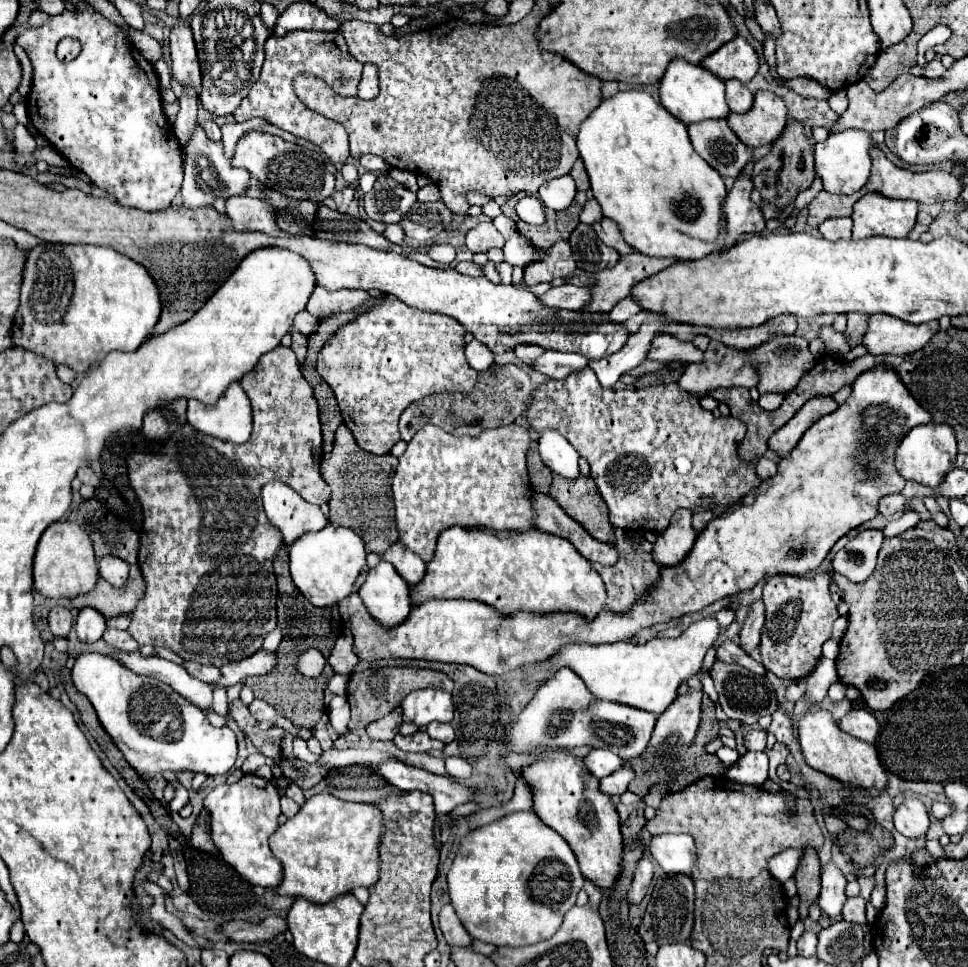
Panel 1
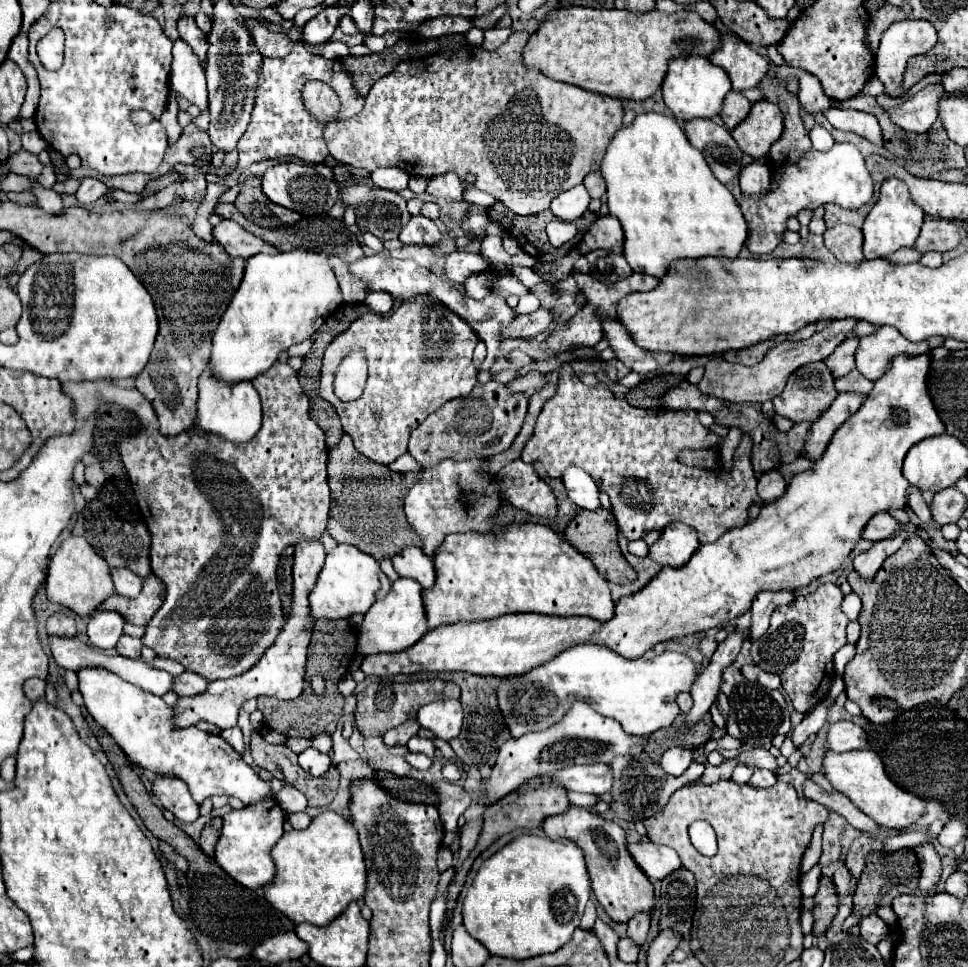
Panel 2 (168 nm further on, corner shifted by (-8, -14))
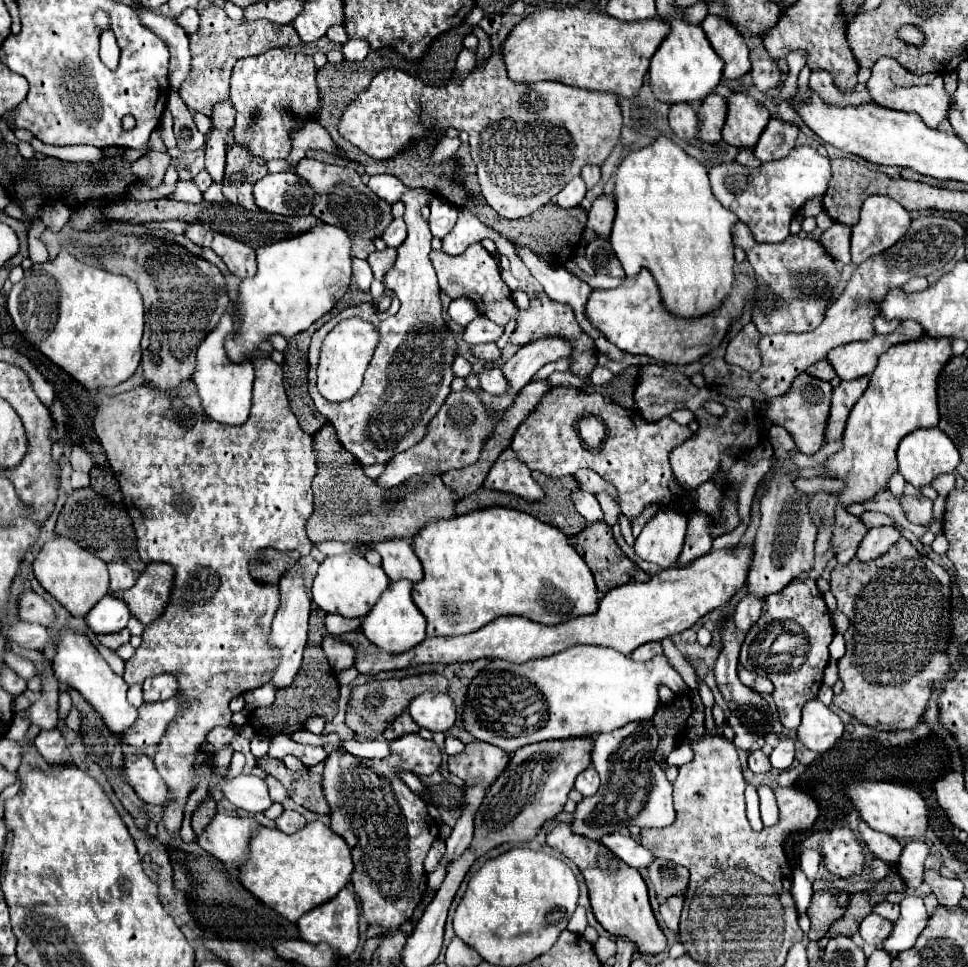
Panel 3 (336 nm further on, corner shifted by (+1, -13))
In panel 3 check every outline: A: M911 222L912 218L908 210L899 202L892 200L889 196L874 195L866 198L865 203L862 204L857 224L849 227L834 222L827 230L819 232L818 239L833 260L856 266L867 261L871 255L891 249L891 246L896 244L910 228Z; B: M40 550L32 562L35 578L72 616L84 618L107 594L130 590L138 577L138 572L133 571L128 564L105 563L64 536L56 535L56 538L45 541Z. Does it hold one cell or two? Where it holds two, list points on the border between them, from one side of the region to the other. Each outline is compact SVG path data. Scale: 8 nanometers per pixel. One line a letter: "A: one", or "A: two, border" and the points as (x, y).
A: two, border (851, 227), (849, 255), (852, 263)
B: two, border (108, 563), (107, 572), (110, 592)

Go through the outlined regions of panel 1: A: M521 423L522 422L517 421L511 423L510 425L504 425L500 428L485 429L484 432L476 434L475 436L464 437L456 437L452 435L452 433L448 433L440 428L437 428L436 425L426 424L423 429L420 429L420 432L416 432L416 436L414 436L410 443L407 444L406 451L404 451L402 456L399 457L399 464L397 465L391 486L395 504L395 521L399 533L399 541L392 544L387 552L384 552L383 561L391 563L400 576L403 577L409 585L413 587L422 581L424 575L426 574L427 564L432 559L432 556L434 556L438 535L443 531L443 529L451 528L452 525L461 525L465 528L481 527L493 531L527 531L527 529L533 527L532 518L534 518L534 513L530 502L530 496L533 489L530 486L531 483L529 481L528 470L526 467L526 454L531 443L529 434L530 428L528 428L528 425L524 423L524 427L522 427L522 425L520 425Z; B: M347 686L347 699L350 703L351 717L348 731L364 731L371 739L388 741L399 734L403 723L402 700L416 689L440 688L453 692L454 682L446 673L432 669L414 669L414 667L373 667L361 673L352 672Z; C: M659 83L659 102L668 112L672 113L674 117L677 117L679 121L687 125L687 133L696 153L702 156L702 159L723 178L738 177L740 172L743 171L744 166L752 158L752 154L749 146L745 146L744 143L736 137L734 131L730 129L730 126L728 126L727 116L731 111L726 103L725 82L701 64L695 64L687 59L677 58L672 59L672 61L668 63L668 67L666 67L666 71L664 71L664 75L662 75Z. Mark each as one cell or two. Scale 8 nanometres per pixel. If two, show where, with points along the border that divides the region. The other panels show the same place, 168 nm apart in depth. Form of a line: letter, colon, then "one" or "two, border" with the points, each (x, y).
A: two, border (399, 539), (413, 551), (426, 564)
B: two, border (400, 706), (398, 705), (385, 715), (374, 720), (364, 731)
C: two, border (726, 118), (692, 121), (687, 126)

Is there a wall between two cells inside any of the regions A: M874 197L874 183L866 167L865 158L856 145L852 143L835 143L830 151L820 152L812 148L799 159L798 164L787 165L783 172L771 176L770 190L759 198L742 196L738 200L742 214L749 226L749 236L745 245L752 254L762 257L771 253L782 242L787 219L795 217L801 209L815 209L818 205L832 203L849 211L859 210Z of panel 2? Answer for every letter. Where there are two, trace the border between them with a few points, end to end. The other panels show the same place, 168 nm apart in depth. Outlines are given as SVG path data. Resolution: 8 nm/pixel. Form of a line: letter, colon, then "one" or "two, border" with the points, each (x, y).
A: one

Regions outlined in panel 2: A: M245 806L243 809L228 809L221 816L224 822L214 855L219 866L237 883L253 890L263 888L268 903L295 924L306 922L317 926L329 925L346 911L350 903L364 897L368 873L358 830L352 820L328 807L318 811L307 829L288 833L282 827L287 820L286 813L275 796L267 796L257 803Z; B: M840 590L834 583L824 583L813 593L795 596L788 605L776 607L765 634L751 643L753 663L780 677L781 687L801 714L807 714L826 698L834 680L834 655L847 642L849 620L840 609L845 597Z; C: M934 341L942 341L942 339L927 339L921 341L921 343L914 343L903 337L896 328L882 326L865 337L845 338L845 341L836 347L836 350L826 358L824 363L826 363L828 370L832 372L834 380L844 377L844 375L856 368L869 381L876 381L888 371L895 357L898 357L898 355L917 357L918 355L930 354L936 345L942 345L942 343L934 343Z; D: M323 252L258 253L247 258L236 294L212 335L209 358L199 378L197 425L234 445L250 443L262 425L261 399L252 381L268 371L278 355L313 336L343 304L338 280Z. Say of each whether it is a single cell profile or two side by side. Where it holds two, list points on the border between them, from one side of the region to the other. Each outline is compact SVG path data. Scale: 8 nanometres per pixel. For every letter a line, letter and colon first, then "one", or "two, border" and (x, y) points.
A: two, border (285, 832), (273, 845), (270, 852), (275, 864), (275, 874), (262, 887)
B: one
C: two, border (860, 338), (854, 353), (855, 367)
D: two, border (205, 368), (220, 382), (227, 384), (233, 384), (242, 380), (250, 382)

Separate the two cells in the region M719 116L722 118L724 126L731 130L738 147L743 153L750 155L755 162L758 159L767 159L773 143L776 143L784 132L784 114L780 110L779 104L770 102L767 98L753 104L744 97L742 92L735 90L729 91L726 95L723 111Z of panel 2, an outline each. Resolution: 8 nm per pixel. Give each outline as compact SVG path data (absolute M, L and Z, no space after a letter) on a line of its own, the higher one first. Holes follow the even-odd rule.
M731 90L724 99L724 107L720 117L724 126L729 130L734 130L736 125L744 122L752 110L752 104L742 92Z
M764 98L752 104L752 110L743 123L731 130L738 147L757 162L767 159L773 143L784 132L784 114L779 104Z

